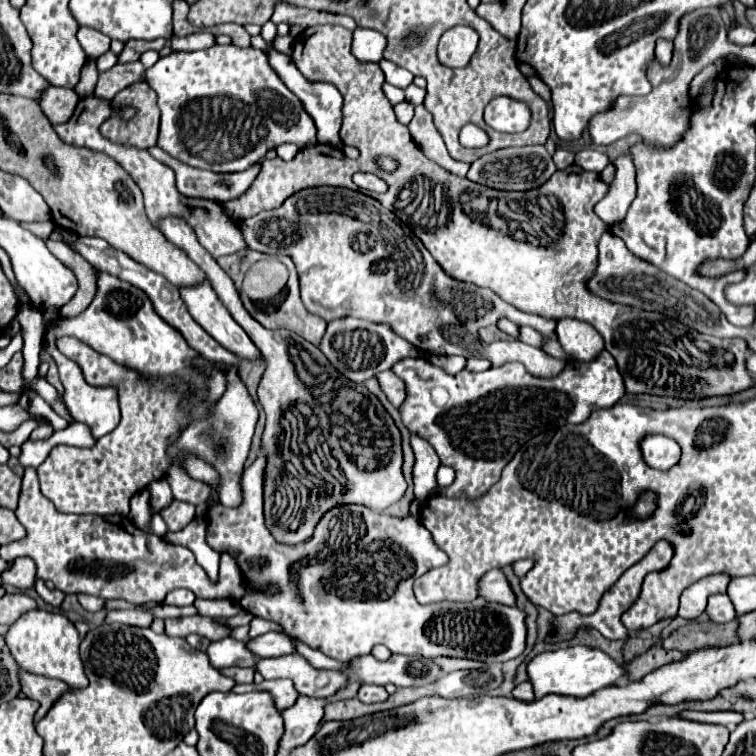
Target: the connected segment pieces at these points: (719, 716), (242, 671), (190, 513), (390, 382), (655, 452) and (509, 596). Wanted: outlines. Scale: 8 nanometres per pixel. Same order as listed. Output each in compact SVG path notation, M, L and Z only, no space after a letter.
M683 712L681 716L709 724L739 724L745 718L741 712Z
M235 666L235 668L223 668L221 674L233 678L237 684L251 684L255 670L253 670L253 668L237 668L237 666Z
M174 499L173 504L163 510L163 520L167 522L171 532L177 532L177 530L185 528L195 518L195 513L196 509L193 504Z
M387 370L387 372L379 372L377 382L379 382L381 390L385 392L385 396L389 398L389 402L395 408L399 408L403 404L403 400L405 400L405 384L403 384L403 380L399 380L391 370Z
M647 434L643 438L643 460L657 470L669 470L681 458L679 444L663 434Z
M493 568L479 582L479 594L491 602L515 606L515 594L501 568Z

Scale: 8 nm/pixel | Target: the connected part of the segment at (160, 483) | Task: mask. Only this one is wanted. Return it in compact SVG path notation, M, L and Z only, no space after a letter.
M165 478L151 482L147 488L151 494L149 503L154 513L160 513L172 502L171 487Z

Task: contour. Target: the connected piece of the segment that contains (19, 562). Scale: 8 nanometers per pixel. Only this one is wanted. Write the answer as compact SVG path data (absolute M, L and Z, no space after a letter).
M17 558L15 562L9 564L9 568L3 572L3 584L11 584L15 588L19 588L21 592L29 590L35 586L35 562L31 562L31 558Z

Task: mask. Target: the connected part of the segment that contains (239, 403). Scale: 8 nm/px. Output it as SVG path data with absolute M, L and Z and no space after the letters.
M223 364L217 366L221 366L227 376L227 392L223 394L223 400L215 404L215 416L195 416L199 420L193 420L193 424L189 424L187 430L183 430L177 446L187 448L187 452L195 452L197 456L203 456L209 464L213 464L215 470L221 472L221 482L223 482L219 488L221 504L239 506L243 500L239 490L239 476L243 474L245 460L249 456L251 438L257 424L257 406L249 396L245 384L237 376L237 368Z

